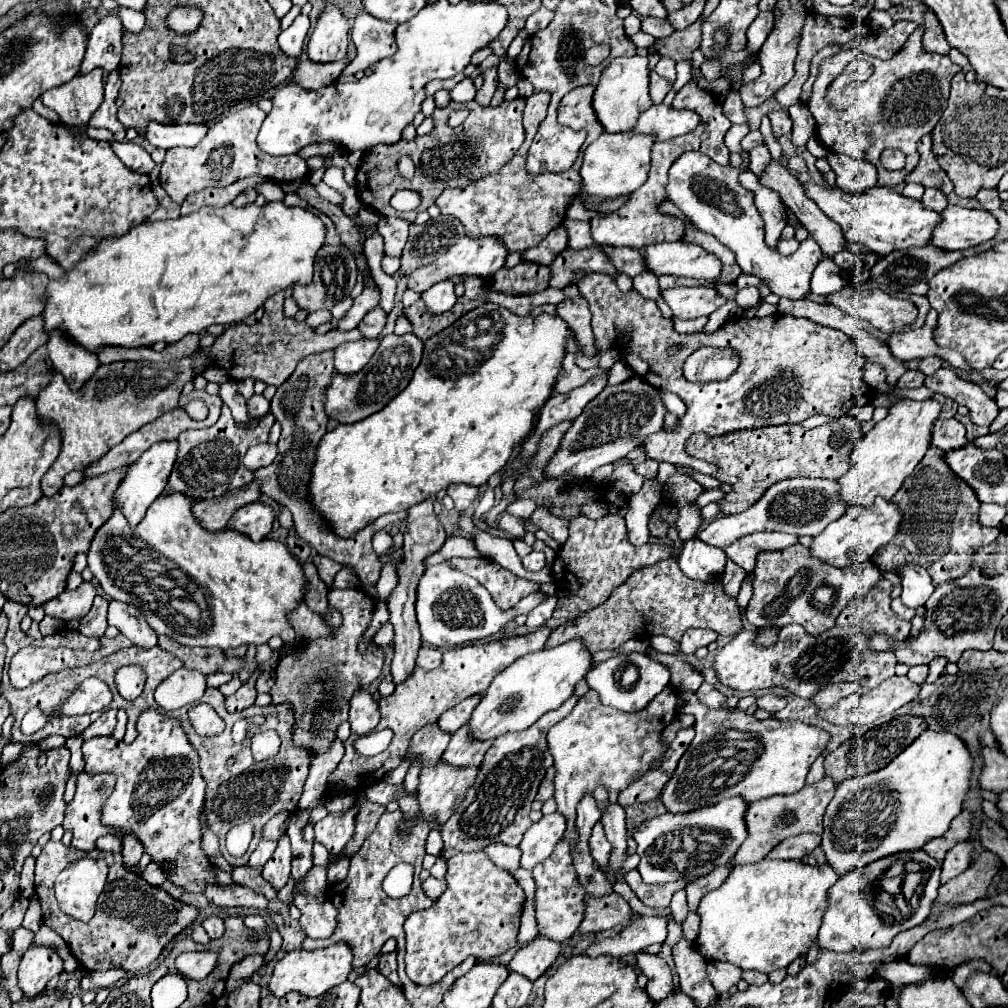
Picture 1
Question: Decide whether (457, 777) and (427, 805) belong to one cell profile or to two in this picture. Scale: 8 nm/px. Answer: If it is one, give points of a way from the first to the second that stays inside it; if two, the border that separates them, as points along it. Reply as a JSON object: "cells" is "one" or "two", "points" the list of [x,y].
{"cells":"one","points":[[442,790]]}

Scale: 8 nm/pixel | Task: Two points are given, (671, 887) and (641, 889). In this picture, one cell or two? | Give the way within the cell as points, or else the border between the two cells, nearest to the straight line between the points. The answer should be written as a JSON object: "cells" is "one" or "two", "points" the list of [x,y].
{"cells":"one","points":[[656,889]]}

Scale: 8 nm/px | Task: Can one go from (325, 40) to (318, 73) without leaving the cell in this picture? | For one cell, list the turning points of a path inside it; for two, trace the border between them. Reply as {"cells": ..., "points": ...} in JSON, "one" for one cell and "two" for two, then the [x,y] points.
{"cells":"two","points":[[308,60],[311,60],[313,63],[325,64],[332,63],[338,60],[342,61],[343,59],[345,59]]}

